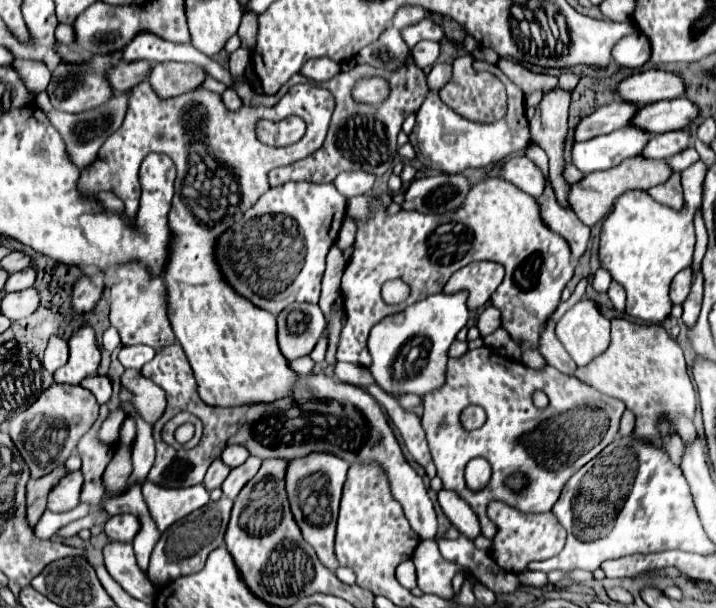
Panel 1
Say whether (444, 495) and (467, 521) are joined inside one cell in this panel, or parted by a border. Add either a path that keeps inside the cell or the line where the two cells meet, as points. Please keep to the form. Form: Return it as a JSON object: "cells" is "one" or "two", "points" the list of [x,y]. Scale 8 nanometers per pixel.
{"cells":"one","points":[[455,506]]}

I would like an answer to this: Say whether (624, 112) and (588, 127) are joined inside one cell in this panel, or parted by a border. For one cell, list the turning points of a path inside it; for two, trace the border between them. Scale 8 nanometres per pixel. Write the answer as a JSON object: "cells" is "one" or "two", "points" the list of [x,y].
{"cells":"one","points":[[607,119]]}

